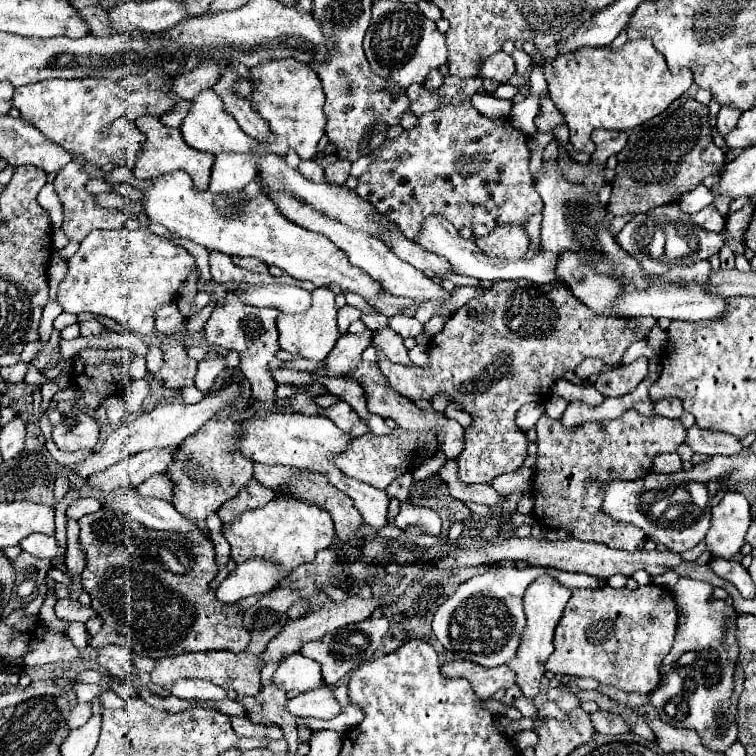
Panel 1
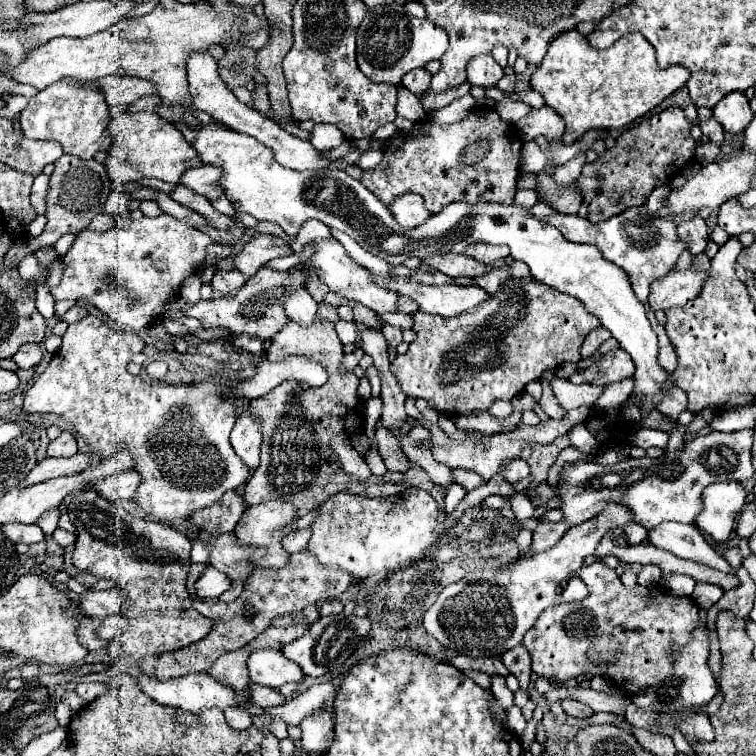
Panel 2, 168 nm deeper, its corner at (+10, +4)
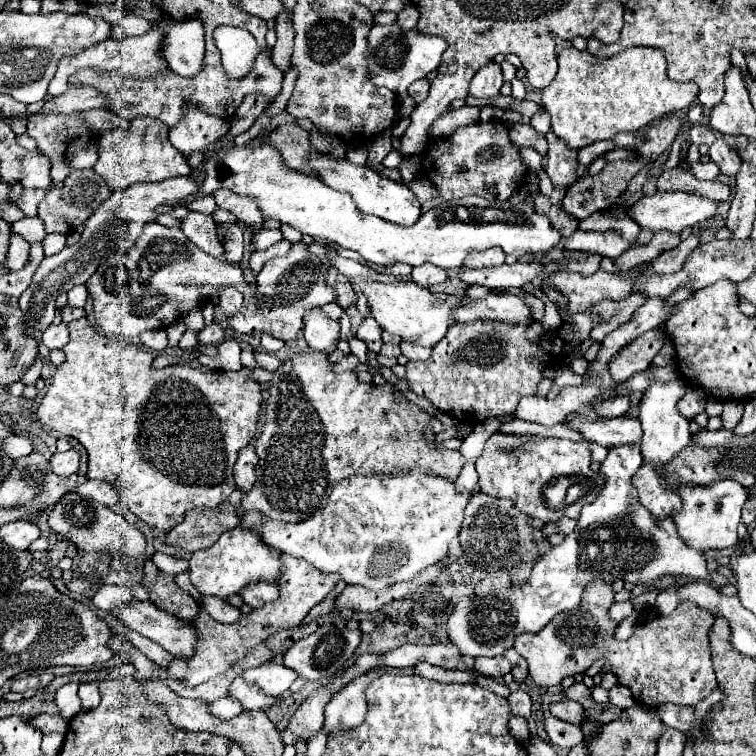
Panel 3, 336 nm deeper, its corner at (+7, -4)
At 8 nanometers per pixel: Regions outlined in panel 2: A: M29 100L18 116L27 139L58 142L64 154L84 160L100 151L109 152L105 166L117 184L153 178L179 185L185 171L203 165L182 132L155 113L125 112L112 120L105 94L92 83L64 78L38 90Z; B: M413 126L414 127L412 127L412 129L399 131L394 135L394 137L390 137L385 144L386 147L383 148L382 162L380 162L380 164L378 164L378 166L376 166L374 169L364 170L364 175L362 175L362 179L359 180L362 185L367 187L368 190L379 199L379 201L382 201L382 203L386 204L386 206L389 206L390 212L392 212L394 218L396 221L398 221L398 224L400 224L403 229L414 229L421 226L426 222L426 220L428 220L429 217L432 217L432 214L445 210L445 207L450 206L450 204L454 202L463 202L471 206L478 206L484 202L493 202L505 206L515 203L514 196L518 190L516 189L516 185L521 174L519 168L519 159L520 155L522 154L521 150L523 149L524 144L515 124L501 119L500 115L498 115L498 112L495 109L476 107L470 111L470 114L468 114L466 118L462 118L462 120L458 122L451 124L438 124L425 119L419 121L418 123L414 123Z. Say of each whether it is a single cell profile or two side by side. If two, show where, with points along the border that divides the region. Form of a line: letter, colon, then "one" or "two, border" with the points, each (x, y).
A: two, border (113, 120), (109, 124), (109, 130), (115, 140), (109, 151)
B: two, border (388, 205), (398, 196), (414, 192), (422, 199), (423, 204), (432, 213)

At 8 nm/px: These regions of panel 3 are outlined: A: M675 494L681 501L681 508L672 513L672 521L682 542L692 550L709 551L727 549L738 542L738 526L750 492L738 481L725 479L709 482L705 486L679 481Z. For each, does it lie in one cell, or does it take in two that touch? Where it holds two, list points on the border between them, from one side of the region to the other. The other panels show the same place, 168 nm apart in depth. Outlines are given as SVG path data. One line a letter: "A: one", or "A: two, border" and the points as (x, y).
A: one

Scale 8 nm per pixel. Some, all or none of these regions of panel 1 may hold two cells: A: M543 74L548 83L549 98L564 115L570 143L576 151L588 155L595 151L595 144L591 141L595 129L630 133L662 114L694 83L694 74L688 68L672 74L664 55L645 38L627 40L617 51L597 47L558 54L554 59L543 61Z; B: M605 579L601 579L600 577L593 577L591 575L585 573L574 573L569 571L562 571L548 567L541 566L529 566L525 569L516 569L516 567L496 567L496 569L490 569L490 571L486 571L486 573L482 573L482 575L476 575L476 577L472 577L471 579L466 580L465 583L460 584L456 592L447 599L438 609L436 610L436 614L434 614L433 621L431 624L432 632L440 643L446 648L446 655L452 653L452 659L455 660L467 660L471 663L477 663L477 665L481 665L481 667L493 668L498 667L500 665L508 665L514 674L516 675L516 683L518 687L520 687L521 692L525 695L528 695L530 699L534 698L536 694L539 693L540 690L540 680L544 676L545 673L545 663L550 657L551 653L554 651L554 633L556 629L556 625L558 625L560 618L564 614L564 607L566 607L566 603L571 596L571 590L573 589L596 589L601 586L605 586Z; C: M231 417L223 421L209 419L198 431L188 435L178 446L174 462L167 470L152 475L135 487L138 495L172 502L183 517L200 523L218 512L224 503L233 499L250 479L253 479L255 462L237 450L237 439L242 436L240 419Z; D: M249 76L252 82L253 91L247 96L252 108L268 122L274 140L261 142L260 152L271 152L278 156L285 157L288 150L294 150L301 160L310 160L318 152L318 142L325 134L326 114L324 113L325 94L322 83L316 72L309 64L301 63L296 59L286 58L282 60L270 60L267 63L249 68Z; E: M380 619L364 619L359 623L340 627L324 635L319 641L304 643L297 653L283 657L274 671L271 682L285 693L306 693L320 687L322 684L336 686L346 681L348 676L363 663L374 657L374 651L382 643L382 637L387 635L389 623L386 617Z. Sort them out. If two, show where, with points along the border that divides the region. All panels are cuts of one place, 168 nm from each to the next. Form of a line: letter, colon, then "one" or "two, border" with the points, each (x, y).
A: one
B: two, border (571, 589), (544, 574), (525, 590), (522, 604), (526, 622), (515, 654), (504, 663)
C: two, border (163, 472), (173, 484), (171, 501)
D: one
E: two, border (298, 652), (313, 658), (319, 664), (321, 678), (324, 683)

